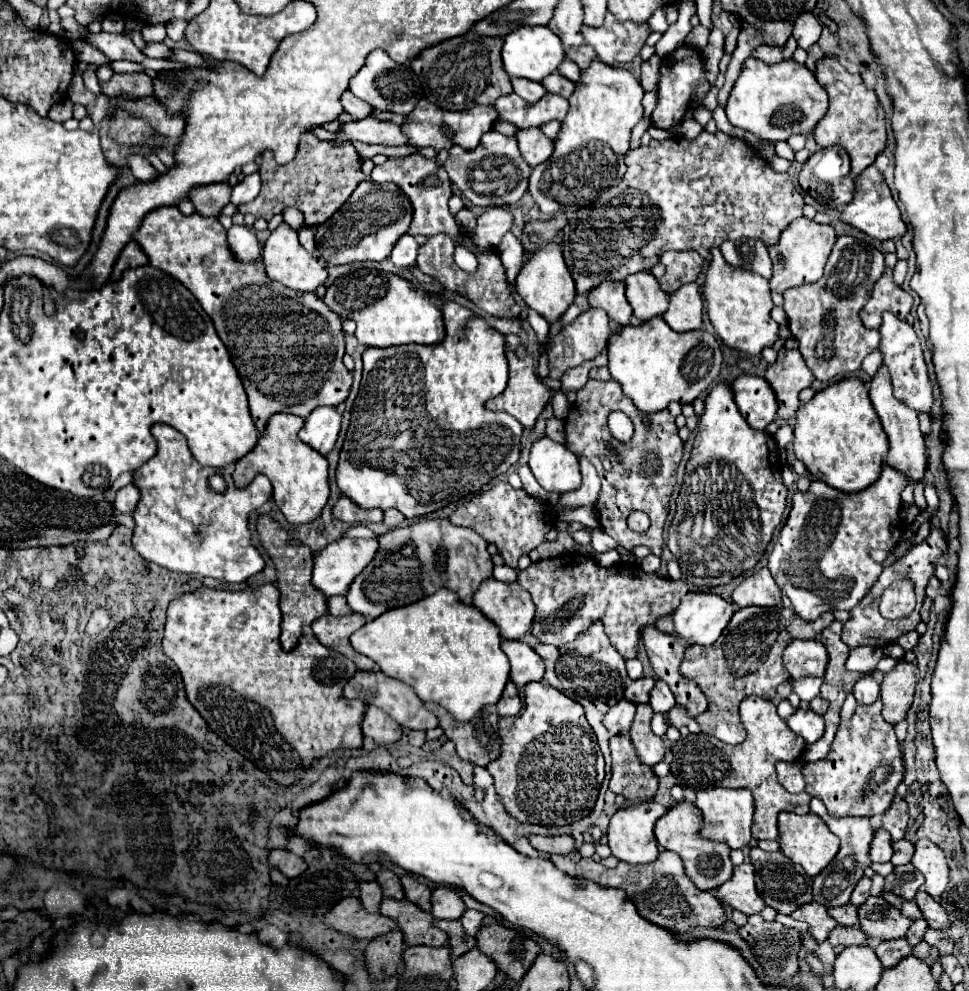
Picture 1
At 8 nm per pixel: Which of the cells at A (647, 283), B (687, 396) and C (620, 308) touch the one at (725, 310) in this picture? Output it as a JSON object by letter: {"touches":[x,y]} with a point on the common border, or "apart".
{"A":"apart","B":{"touches":[719,340]},"C":"apart"}

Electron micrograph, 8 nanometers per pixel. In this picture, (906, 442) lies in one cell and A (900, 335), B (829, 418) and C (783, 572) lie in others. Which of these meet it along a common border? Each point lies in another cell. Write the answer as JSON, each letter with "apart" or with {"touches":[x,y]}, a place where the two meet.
{"A":{"touches":[893,392]},"B":{"touches":[880,422]},"C":{"touches":[898,471]}}

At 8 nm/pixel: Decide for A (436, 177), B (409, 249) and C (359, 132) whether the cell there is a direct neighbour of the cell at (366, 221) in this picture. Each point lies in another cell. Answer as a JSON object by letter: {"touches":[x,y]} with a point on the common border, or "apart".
{"A":{"touches":[403,193]},"B":{"touches":[395,243]},"C":"apart"}

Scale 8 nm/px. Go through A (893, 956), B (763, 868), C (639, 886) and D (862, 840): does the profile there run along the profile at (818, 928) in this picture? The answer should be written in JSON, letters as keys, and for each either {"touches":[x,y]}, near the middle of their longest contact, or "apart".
{"A":"apart","B":{"touches":[802,906]},"C":"apart","D":{"touches":[820,903]}}

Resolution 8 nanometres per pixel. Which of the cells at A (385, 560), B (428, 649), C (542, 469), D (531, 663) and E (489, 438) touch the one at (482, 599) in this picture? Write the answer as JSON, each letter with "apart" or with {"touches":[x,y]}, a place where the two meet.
{"A":{"touches":[478,587]},"B":{"touches":[489,618]},"C":"apart","D":{"touches":[512,639]},"E":"apart"}

